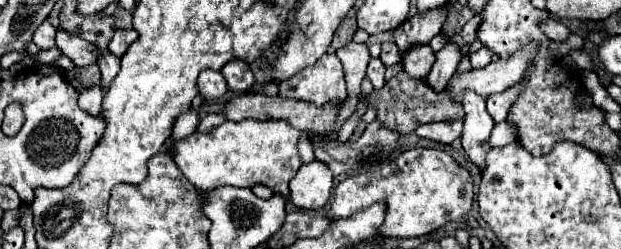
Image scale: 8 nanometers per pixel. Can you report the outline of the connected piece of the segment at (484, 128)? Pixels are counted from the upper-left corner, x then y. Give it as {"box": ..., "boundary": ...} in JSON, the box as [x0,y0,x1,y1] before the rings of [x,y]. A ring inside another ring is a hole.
{"box":[463,90,493,170],"boundary":[[[473,90],[465,92],[463,98],[463,108],[465,108],[465,126],[463,126],[463,150],[469,156],[471,162],[475,162],[481,170],[485,168],[485,154],[491,148],[489,146],[489,134],[493,128],[493,118],[485,110],[485,98],[475,94]]]}

